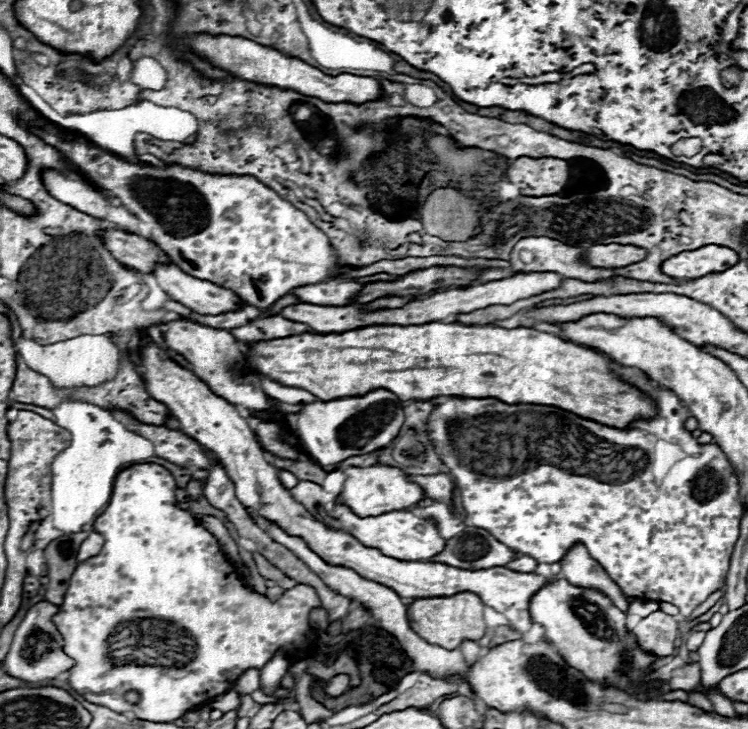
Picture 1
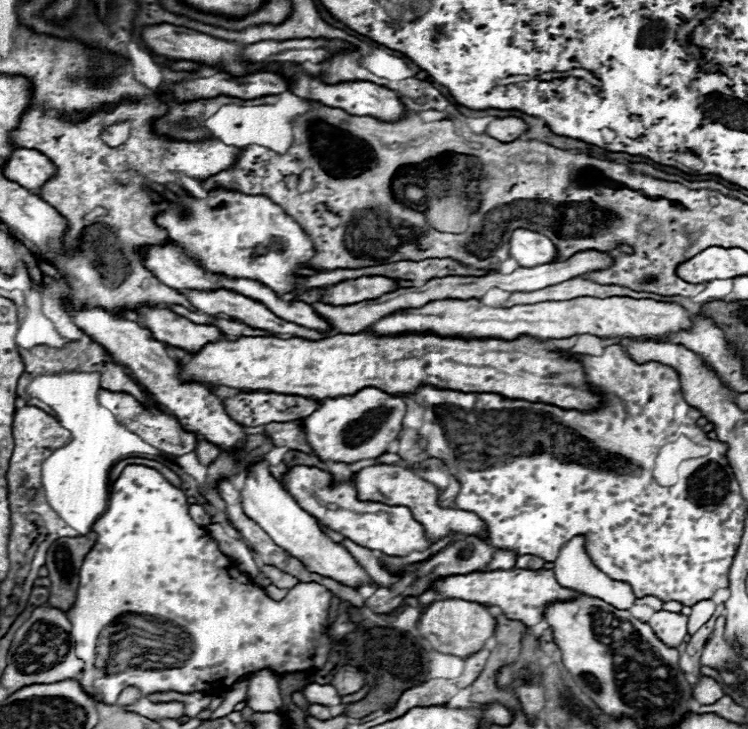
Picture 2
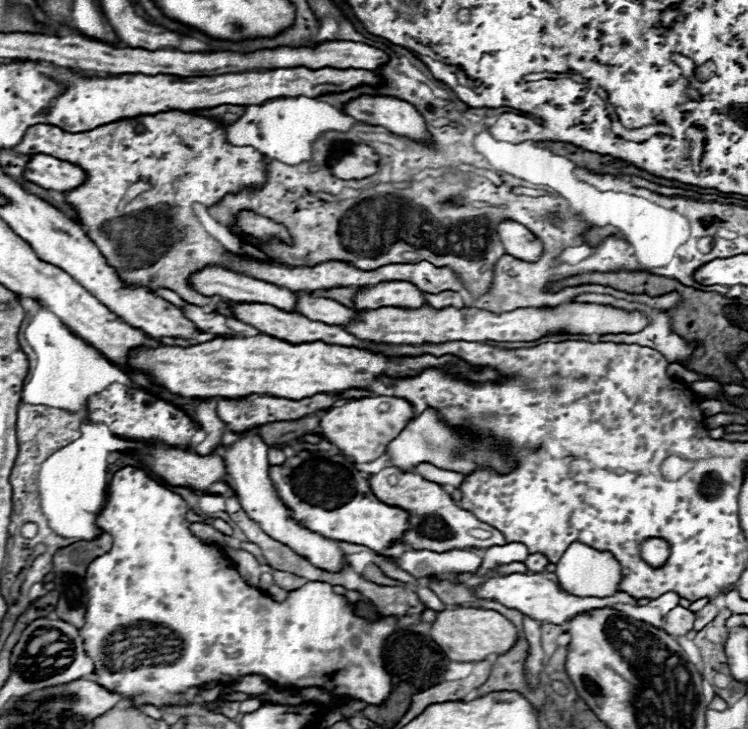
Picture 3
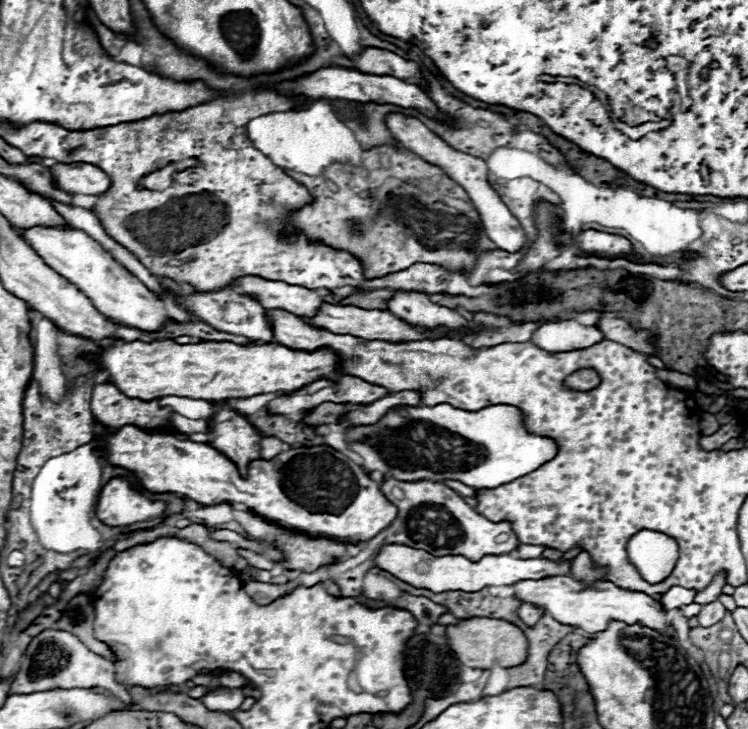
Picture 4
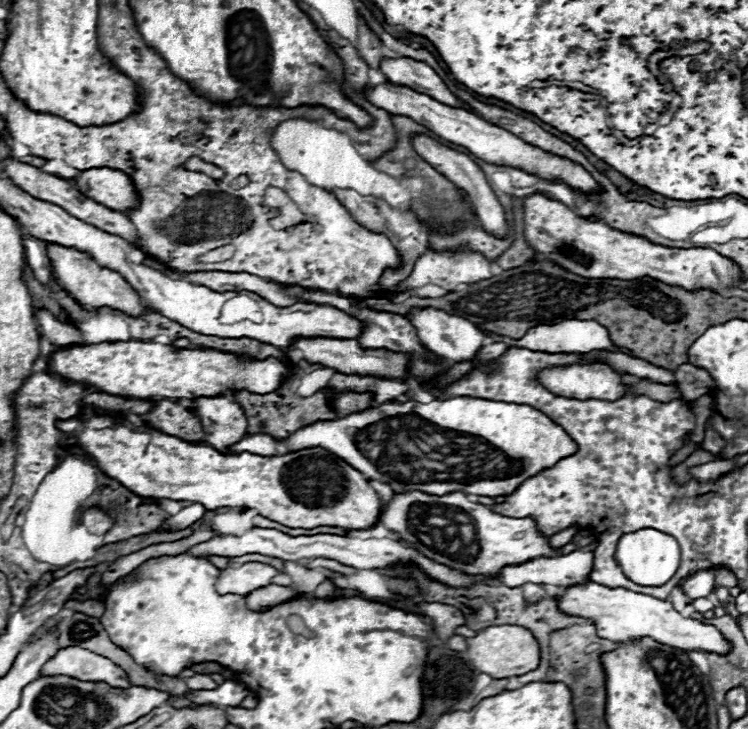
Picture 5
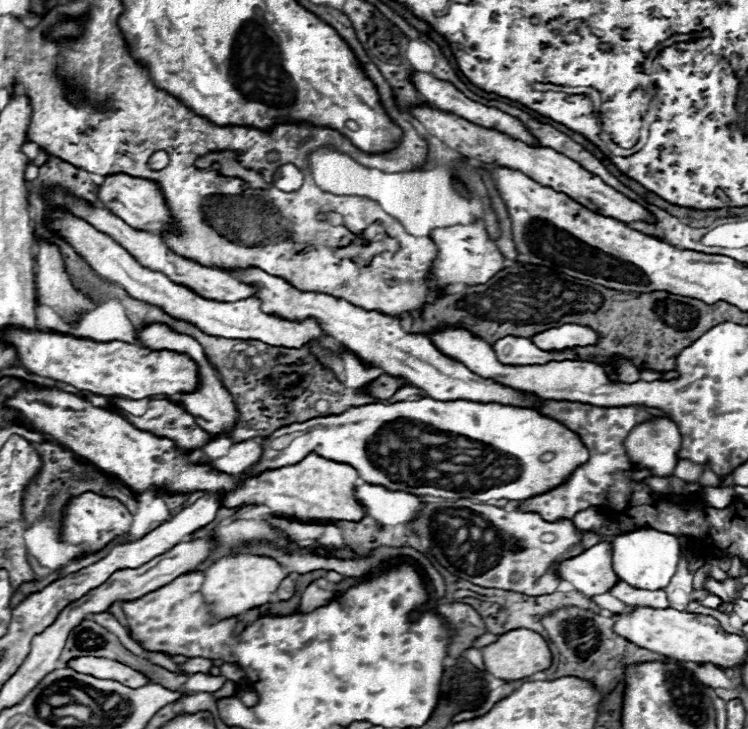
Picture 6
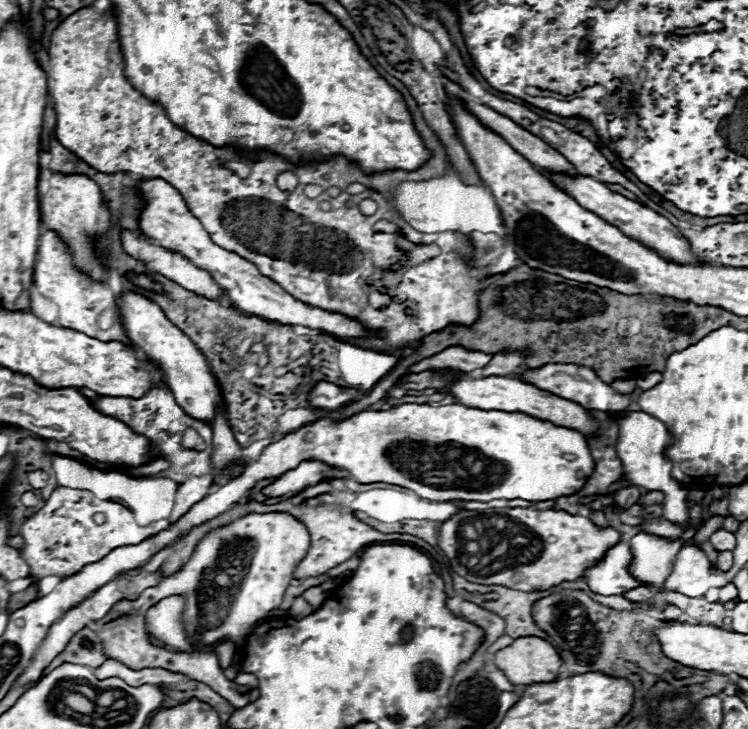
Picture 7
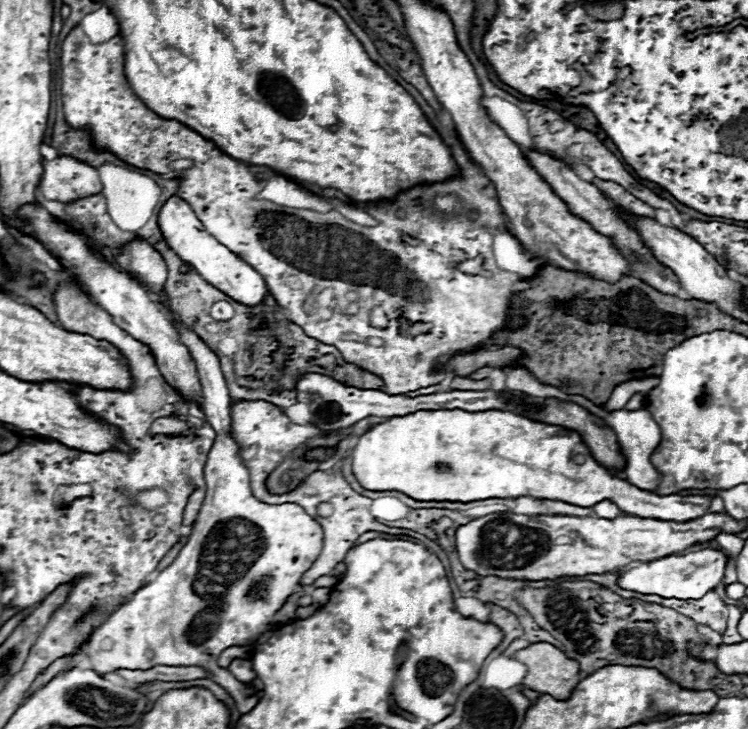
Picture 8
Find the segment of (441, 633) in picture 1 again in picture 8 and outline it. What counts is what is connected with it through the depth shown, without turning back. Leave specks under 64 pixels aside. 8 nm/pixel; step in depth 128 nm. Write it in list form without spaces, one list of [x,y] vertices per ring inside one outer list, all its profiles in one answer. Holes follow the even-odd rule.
[[[538,642],[538,644],[532,644],[520,652],[516,652],[512,656],[514,660],[520,660],[528,666],[528,676],[524,678],[524,686],[530,688],[530,690],[536,690],[540,694],[550,694],[554,696],[556,700],[566,700],[570,698],[570,694],[574,692],[574,688],[578,686],[578,682],[582,680],[580,676],[580,664],[578,660],[570,660],[562,650],[558,650],[556,646],[548,644],[548,642]]]

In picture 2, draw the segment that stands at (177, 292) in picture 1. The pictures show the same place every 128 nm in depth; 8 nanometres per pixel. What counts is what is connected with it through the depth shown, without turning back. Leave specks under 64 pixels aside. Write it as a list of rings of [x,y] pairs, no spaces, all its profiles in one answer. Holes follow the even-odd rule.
[[[184,290],[182,292],[200,312],[206,312],[210,316],[230,316],[234,318],[236,322],[242,322],[250,328],[260,328],[260,330],[266,330],[266,332],[272,332],[276,336],[306,336],[306,340],[322,340],[326,336],[330,336],[330,332],[318,332],[318,330],[312,330],[312,328],[304,328],[304,326],[298,326],[294,322],[286,322],[282,318],[278,318],[274,312],[270,312],[262,302],[258,300],[252,300],[252,298],[246,298],[242,294],[236,294],[236,292],[228,292],[228,290],[214,290],[214,292],[194,292],[194,290]]]

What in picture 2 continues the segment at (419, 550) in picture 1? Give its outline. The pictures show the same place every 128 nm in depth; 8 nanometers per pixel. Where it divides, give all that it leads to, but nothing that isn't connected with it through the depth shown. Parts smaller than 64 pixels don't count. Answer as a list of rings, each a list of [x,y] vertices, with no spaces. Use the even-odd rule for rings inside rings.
[[[294,466],[286,474],[282,474],[282,486],[294,502],[314,516],[322,526],[340,532],[352,542],[380,550],[386,556],[408,556],[414,550],[426,550],[430,542],[424,536],[424,528],[414,520],[410,508],[406,506],[386,506],[370,500],[358,500],[358,492],[354,488],[354,480],[336,484],[334,476],[316,466]]]

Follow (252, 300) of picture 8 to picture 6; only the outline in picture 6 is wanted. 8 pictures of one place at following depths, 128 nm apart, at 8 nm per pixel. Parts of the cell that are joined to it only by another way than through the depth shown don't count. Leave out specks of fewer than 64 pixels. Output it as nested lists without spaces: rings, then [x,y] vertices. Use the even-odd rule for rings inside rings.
[[[110,174],[106,178],[106,182],[100,184],[98,198],[100,198],[100,206],[114,212],[118,218],[122,218],[126,224],[130,224],[136,230],[158,234],[162,230],[168,230],[172,224],[172,214],[166,206],[162,190],[156,182],[150,182],[144,178],[134,178],[128,174]],[[242,268],[242,270],[228,270],[230,274],[238,276],[240,280],[246,280],[246,284],[254,284],[260,300],[262,312],[270,312],[274,316],[282,316],[286,320],[306,320],[314,318],[318,320],[320,328],[338,340],[342,346],[350,348],[354,354],[358,354],[362,360],[370,362],[372,366],[382,368],[390,376],[402,376],[412,386],[424,390],[434,400],[474,400],[474,402],[498,402],[508,406],[526,406],[532,410],[538,410],[538,396],[528,394],[518,388],[510,388],[504,384],[498,384],[492,378],[482,378],[468,370],[462,362],[452,360],[444,356],[428,336],[408,334],[402,330],[400,320],[378,314],[378,312],[366,312],[362,308],[356,308],[348,304],[346,300],[338,300],[326,294],[318,292],[298,292],[294,286],[290,286],[286,280],[278,276],[270,276],[260,268]]]

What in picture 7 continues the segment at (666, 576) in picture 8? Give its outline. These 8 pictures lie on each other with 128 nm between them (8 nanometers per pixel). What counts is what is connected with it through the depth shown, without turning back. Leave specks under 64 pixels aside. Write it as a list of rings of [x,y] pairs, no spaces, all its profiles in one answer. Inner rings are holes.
[[[622,538],[622,542],[618,546],[608,550],[606,558],[600,564],[586,570],[584,580],[588,582],[590,590],[594,590],[596,594],[604,594],[604,596],[624,594],[632,588],[648,586],[648,584],[642,584],[640,580],[636,580],[628,572],[632,558],[634,556],[630,552],[630,542],[628,542],[628,538]],[[684,546],[690,550],[680,550],[674,558],[670,576],[664,582],[666,592],[678,592],[690,598],[704,596],[710,588],[722,588],[732,582],[730,572],[718,572],[718,580],[712,580],[712,566],[704,552],[698,552],[696,546]],[[696,548],[696,550],[692,550]]]

